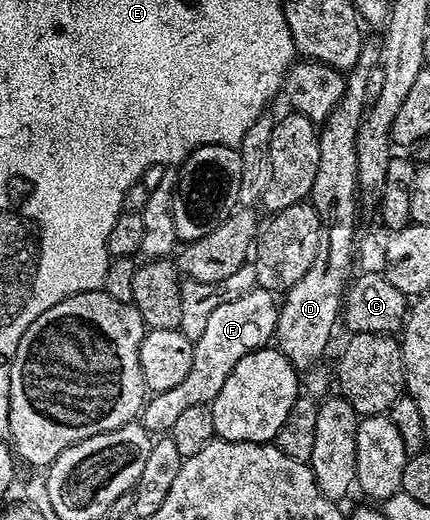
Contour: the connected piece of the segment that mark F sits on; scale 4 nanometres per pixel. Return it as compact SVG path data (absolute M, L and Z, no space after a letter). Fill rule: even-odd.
M259 286L252 292L242 294L242 298L234 298L234 302L218 306L218 310L210 314L202 338L193 343L194 362L190 366L190 374L186 374L186 378L182 378L174 390L157 392L145 403L142 423L149 433L171 433L174 421L189 406L211 404L218 390L222 390L226 378L230 378L230 370L234 370L234 366L238 366L246 354L257 352L275 337L279 313L277 297Z

